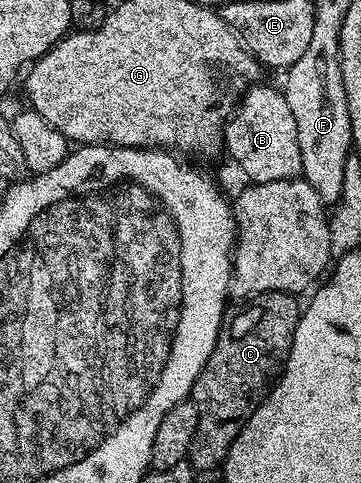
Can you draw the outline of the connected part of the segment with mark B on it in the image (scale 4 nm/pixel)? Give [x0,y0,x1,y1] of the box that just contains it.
[223,85,301,183]

